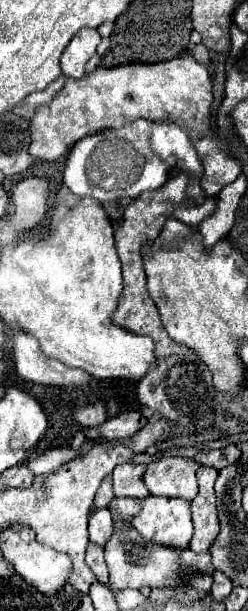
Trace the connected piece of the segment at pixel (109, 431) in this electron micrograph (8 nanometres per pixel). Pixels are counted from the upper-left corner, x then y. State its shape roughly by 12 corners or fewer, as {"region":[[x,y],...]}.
{"region":[[122,412],[98,426],[102,440],[132,438],[146,418]]}

